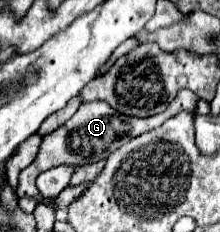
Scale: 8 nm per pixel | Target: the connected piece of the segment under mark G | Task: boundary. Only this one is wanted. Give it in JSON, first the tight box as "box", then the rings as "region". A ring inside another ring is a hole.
{"box":[18,89,198,199],"region":[[[182,89],[176,99],[168,105],[166,111],[154,115],[154,117],[146,117],[146,119],[136,119],[136,117],[128,117],[128,115],[120,115],[118,111],[114,111],[110,105],[106,105],[104,101],[92,101],[92,103],[82,103],[80,109],[74,113],[72,119],[68,119],[62,127],[58,127],[54,133],[46,135],[44,141],[42,141],[42,147],[40,147],[40,153],[38,157],[34,159],[32,165],[28,165],[26,169],[20,171],[20,177],[18,177],[18,197],[38,197],[42,199],[42,195],[38,193],[34,181],[36,177],[50,169],[50,167],[56,167],[56,165],[88,165],[88,163],[96,163],[96,161],[102,161],[106,159],[110,153],[114,153],[114,149],[118,149],[120,145],[124,145],[126,141],[142,135],[144,131],[150,131],[150,129],[156,129],[160,127],[164,121],[168,121],[170,117],[174,117],[176,113],[180,111],[188,111],[188,113],[194,113],[196,111],[196,105],[198,105],[198,99],[192,91],[188,89]]]}

